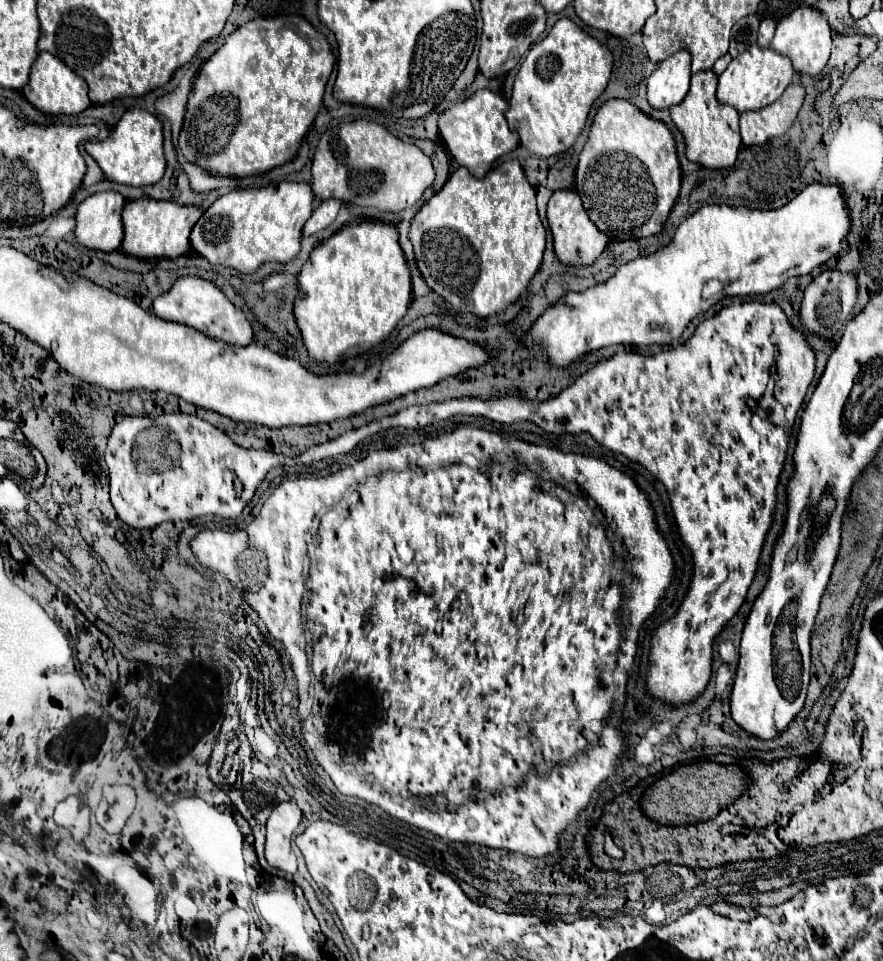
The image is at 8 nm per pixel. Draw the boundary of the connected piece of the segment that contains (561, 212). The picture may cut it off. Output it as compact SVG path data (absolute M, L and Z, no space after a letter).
M561 189L551 195L547 205L547 219L555 241L555 255L565 265L589 265L607 247L607 237L591 223L575 189Z

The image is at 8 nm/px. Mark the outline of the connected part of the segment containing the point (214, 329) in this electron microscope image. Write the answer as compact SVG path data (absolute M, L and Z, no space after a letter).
M179 277L175 285L169 289L169 293L163 293L153 301L153 313L159 319L193 327L209 337L217 337L227 343L235 345L253 343L253 327L247 321L247 315L239 307L235 307L213 283L201 277Z

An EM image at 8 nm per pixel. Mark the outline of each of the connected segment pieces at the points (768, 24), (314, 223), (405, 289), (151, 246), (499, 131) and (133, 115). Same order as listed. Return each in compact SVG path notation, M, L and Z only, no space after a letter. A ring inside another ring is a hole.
M763 19L761 25L759 25L759 35L757 35L757 43L761 47L769 47L771 45L771 39L775 35L775 21L773 19Z
M337 199L321 201L319 207L313 211L313 215L307 219L307 223L303 227L303 235L313 235L313 233L325 229L327 225L331 225L339 213L339 207L341 207L341 201L337 201Z
M375 221L349 223L341 227L335 235L331 235L327 241L321 241L311 251L309 261L303 265L297 277L297 285L299 295L295 299L295 319L311 359L333 365L385 341L407 313L411 301L411 275L399 245L397 227Z
M141 197L135 201L127 201L123 207L123 225L125 225L125 239L121 251L139 259L153 259L153 257L181 257L191 251L191 229L197 219L203 215L203 209L195 205L179 205L175 201L163 199L149 199Z
M479 89L465 101L449 107L439 115L439 133L447 151L459 165L467 167L469 173L477 179L485 177L495 159L513 151L519 145L519 135L511 133L505 121L507 107L509 103L501 95L489 89Z
M133 107L125 111L119 119L115 131L105 141L87 141L85 151L99 163L105 177L115 183L125 183L133 187L155 185L165 173L165 155L163 155L163 125L161 121L139 109Z

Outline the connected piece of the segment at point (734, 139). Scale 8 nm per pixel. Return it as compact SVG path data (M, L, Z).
M699 71L691 77L691 89L685 95L685 99L671 107L671 119L685 135L687 159L707 169L733 167L737 151L741 149L739 111L735 111L735 107L731 105L719 103L715 97L715 89L717 89L715 71Z

